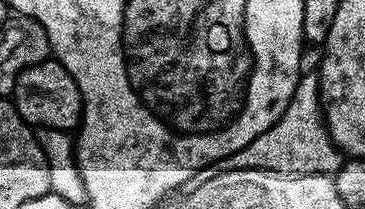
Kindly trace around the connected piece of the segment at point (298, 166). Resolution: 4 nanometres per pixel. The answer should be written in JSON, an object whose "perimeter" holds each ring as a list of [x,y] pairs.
{"perimeter":[[[300,75],[299,85],[285,110],[285,114],[269,130],[261,133],[249,146],[233,155],[226,156],[218,163],[202,168],[190,180],[192,188],[209,182],[217,173],[225,170],[243,168],[271,168],[274,172],[298,174],[301,172],[317,172],[320,174],[334,174],[338,172],[341,163],[341,153],[331,140],[327,132],[323,115],[323,101],[319,95],[318,75]]]}

